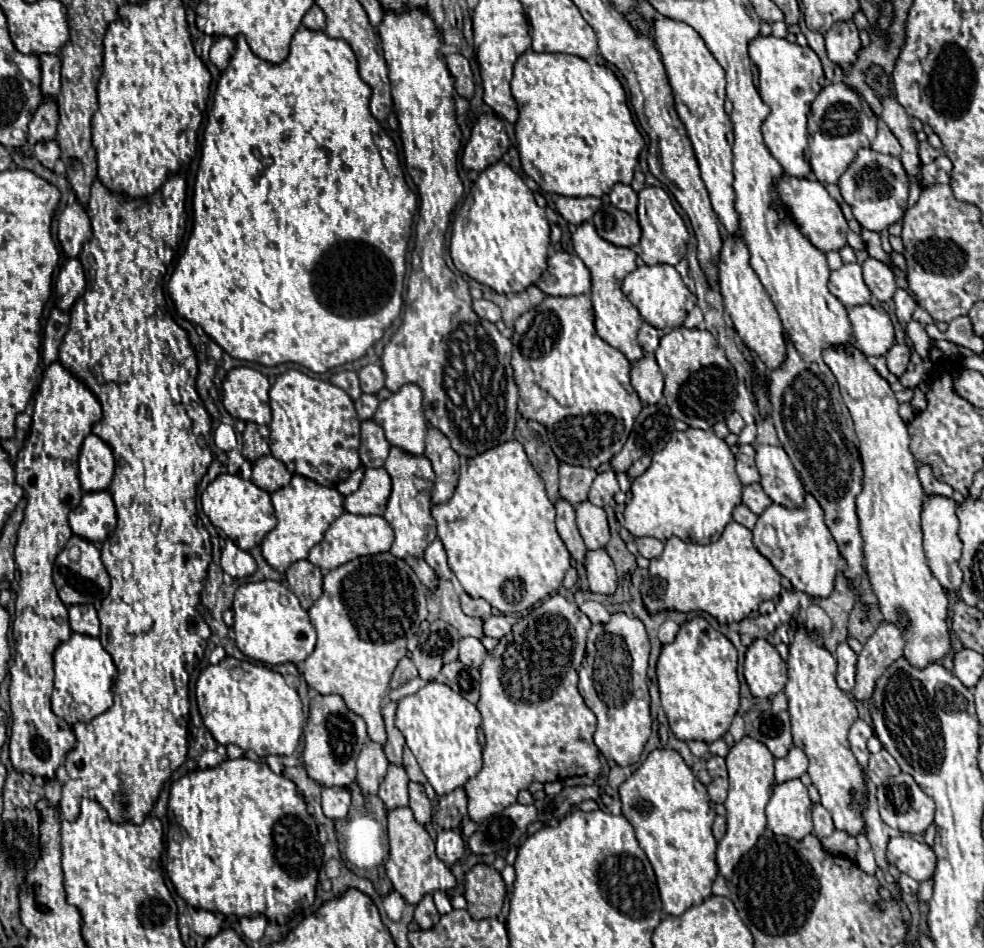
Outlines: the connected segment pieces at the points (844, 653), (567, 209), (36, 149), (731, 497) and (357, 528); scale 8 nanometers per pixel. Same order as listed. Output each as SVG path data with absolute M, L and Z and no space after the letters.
M840 642L840 644L838 644L838 650L836 650L836 660L838 660L838 674L836 674L838 686L840 686L844 692L852 692L858 656L854 654L854 650L852 650L846 642Z
M560 196L556 200L556 210L562 214L562 218L570 224L582 224L594 216L600 202L598 198L566 198Z
M42 140L42 142L36 142L32 146L32 154L38 162L42 162L46 168L54 170L54 164L56 160L60 158L60 146L56 144L56 140Z
M688 428L686 432L674 432L674 436L672 436L670 442L666 444L666 448L660 450L660 452L656 452L656 454L652 456L650 468L648 468L642 476L638 476L638 478L632 482L632 488L630 488L630 490L632 490L632 498L630 498L630 502L626 504L626 510L624 510L624 518L626 518L626 528L628 528L628 532L630 532L632 536L636 536L636 538L652 536L652 538L658 538L658 540L662 540L662 542L668 540L670 536L678 536L678 538L684 540L684 542L698 542L698 544L716 542L716 540L720 538L720 534L724 532L726 524L732 522L732 510L742 502L742 482L740 482L740 478L736 476L736 470L734 470L734 454L730 452L728 444L726 444L722 438L718 438L718 436L714 434L714 430L698 430L698 428Z
M344 512L340 518L336 518L330 528L324 532L324 538L320 544L316 544L310 554L308 560L326 570L338 568L358 556L368 556L368 554L380 554L380 552L388 552L394 540L394 532L392 526L382 518L382 516L358 516L358 514L350 514Z

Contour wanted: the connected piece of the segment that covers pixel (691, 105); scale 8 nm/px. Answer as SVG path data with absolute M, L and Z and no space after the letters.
M658 18L654 24L654 40L662 54L662 62L666 66L670 86L674 90L676 98L676 110L682 118L688 136L692 140L702 180L708 188L712 208L720 220L720 224L726 228L728 234L740 232L740 216L736 216L734 208L734 176L732 176L732 122L728 114L724 112L724 70L712 56L712 52L706 48L700 34L690 28L684 22L676 22L670 18Z

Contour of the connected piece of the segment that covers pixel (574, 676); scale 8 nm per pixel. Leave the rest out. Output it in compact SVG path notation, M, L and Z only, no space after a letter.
M554 594L520 618L512 632L488 652L480 668L480 700L476 702L486 736L484 766L464 786L474 822L500 814L532 782L546 784L570 776L598 778L602 764L592 740L596 716L578 692L578 668L590 626L588 616L574 602Z

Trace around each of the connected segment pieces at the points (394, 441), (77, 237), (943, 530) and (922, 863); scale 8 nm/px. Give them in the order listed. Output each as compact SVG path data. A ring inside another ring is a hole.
M404 384L400 390L392 392L390 398L380 402L374 422L384 428L392 446L410 454L424 454L428 422L424 420L420 386Z
M74 202L60 214L60 224L58 224L58 240L64 250L66 258L78 258L82 246L90 240L92 228L90 228L90 218L86 210Z
M924 496L922 504L922 532L924 532L924 552L930 564L932 574L938 578L944 590L954 592L960 590L962 572L958 568L960 558L960 538L958 538L958 516L956 516L956 502L946 496Z
M898 836L888 842L888 862L894 862L900 872L906 872L916 882L924 882L934 874L936 854L928 844L922 844L912 836Z

